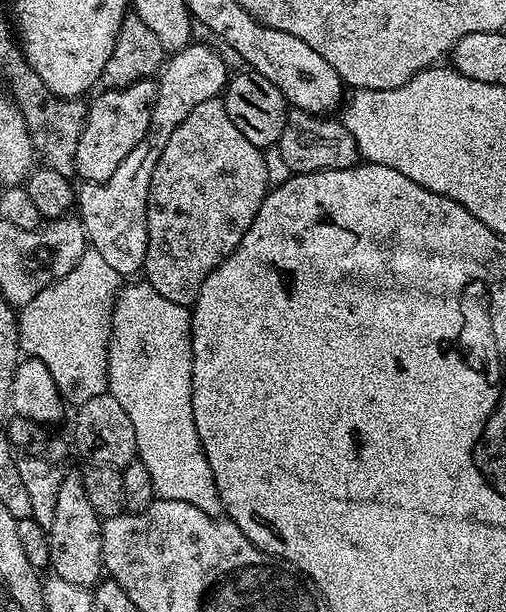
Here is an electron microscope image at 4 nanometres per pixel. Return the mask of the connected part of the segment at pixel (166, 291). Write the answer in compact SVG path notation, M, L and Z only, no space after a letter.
M222 97L197 104L197 108L177 124L177 132L169 136L169 144L165 144L149 184L147 251L142 269L145 281L157 288L165 300L173 300L173 304L188 308L194 306L201 284L205 284L205 276L209 276L209 272L213 272L213 268L221 265L235 251L237 244L241 244L269 189L263 156L260 147L249 144L249 140L237 132L237 124L229 120Z

